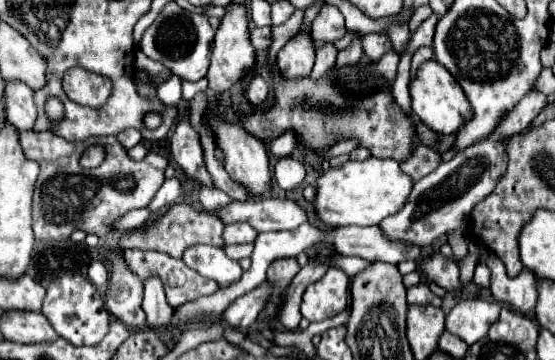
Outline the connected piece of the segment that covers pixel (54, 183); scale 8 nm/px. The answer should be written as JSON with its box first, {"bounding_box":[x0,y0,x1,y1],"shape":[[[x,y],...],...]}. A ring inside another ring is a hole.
{"bounding_box":[19,131,167,241],"shape":[[[21,131],[19,143],[27,159],[37,161],[41,167],[33,195],[33,231],[41,241],[65,241],[75,229],[105,237],[107,233],[115,231],[113,225],[119,217],[133,209],[147,207],[155,197],[155,191],[165,181],[163,173],[167,159],[163,155],[149,151],[143,161],[133,161],[127,157],[127,151],[115,137],[69,143],[59,139],[59,135],[53,131]],[[95,143],[103,143],[103,147],[107,147],[107,159],[103,159],[103,163],[95,169],[85,169],[79,163],[79,155],[83,155],[83,151]]]}

